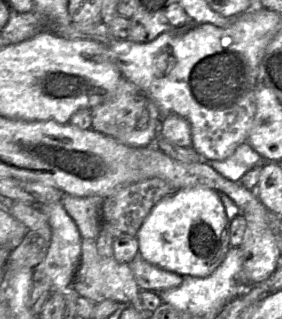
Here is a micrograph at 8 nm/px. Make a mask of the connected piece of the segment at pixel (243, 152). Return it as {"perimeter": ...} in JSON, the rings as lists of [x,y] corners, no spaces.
{"perimeter":[[[244,143],[227,159],[208,161],[211,167],[226,179],[240,183],[240,179],[253,167],[266,161],[249,145]]]}

